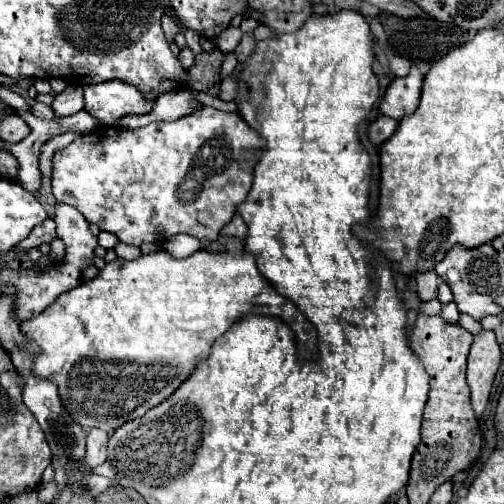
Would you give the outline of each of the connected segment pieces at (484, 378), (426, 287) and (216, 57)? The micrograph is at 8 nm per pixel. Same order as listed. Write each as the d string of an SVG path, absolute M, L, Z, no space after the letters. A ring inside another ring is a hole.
M483 330L473 338L469 362L467 362L467 382L471 388L471 404L477 416L483 414L495 374L501 364L501 350L493 332Z
M433 270L417 276L417 294L423 302L437 298L437 274Z
M217 48L211 54L203 52L197 56L195 64L187 70L187 86L191 90L209 94L209 96L217 96L219 94L219 86L221 86L221 64L225 60L225 54Z

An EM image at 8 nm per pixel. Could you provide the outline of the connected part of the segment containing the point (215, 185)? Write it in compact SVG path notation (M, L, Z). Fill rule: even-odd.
M203 106L195 114L175 120L175 122L151 122L151 124L147 124L143 128L135 128L135 130L103 126L91 134L77 136L69 146L65 146L63 150L57 150L53 154L53 194L55 194L57 202L75 206L85 216L87 222L97 224L105 232L115 234L119 238L119 242L123 242L123 244L141 246L145 242L165 240L175 234L181 234L181 232L191 234L191 236L199 238L201 242L209 242L209 240L219 238L221 228L233 218L237 206L247 198L247 192L251 190L251 184L253 184L253 166L257 164L257 152L263 148L265 148L263 138L237 112L223 112L223 110L215 110L211 106Z

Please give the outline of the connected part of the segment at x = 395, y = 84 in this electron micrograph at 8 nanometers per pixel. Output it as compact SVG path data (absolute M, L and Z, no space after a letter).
M413 68L411 74L405 78L395 78L389 84L389 88L379 104L381 114L395 118L395 120L401 120L401 118L413 114L415 108L419 106L421 84L423 84L423 76L419 74L417 68Z

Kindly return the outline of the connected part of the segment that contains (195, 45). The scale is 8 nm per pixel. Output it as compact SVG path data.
M187 29L185 30L184 36L187 46L192 50L194 55L198 55L202 52L202 48L200 46L201 37L199 36L199 34L197 34L193 30Z

